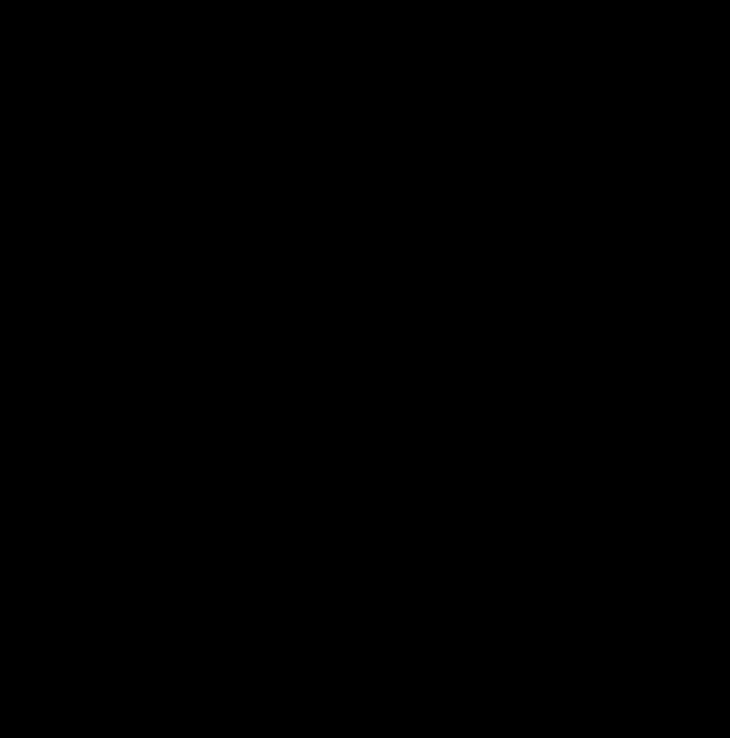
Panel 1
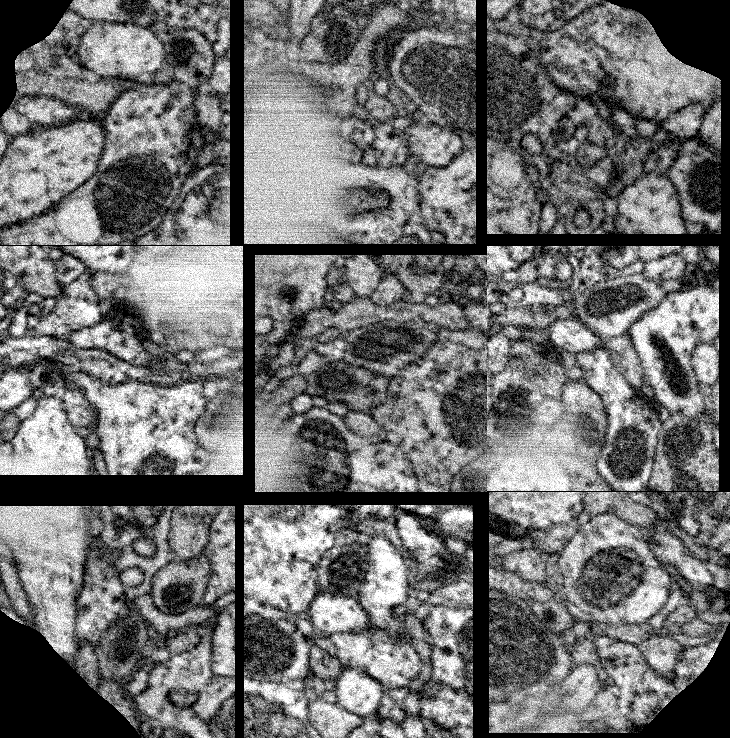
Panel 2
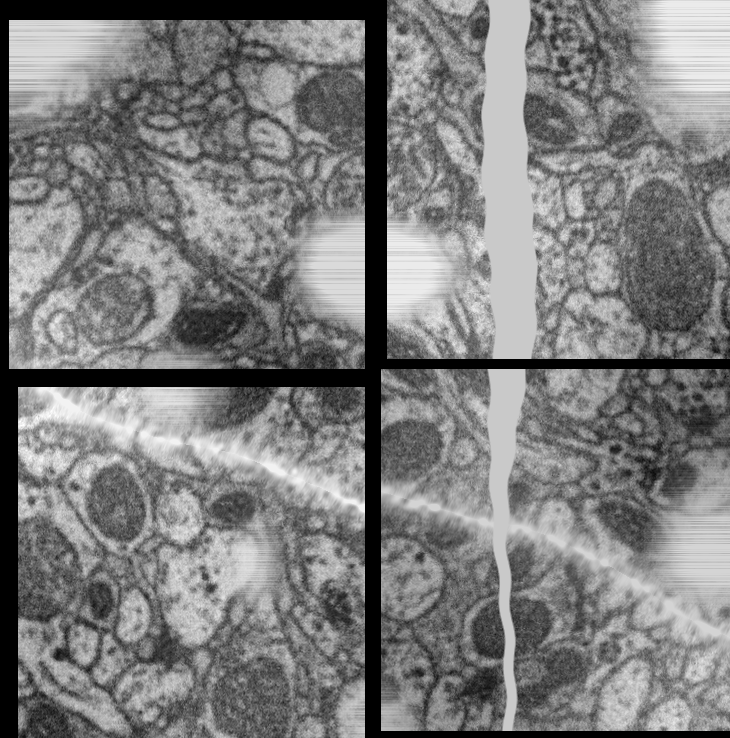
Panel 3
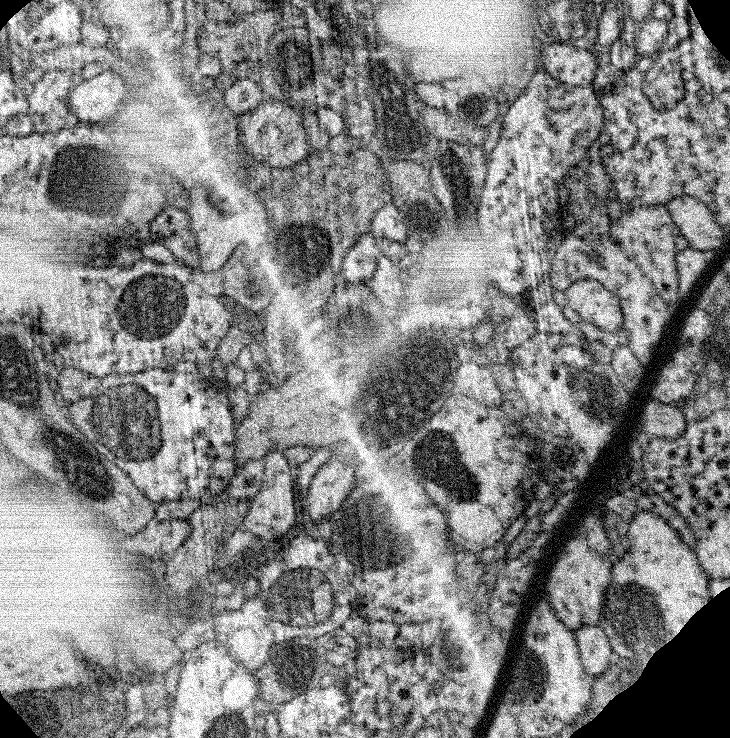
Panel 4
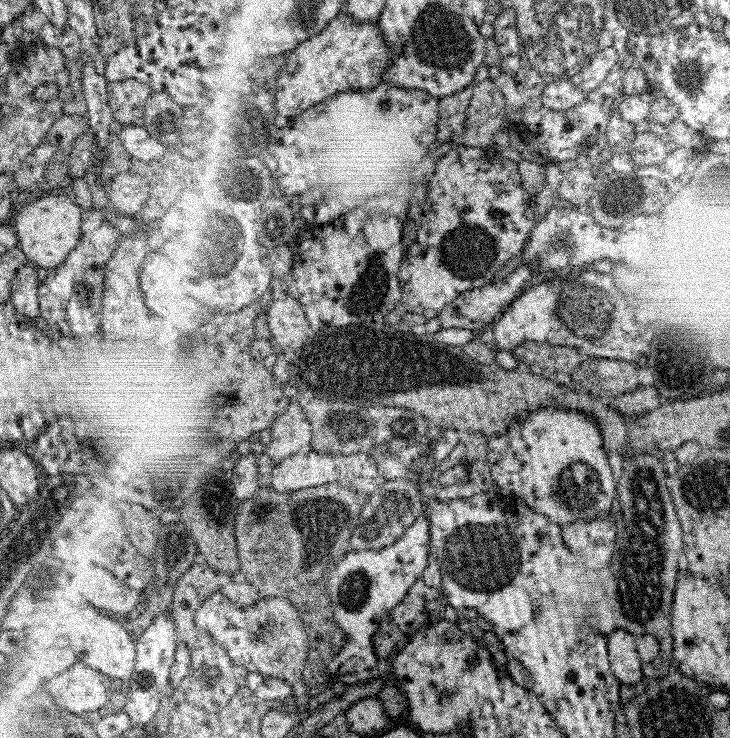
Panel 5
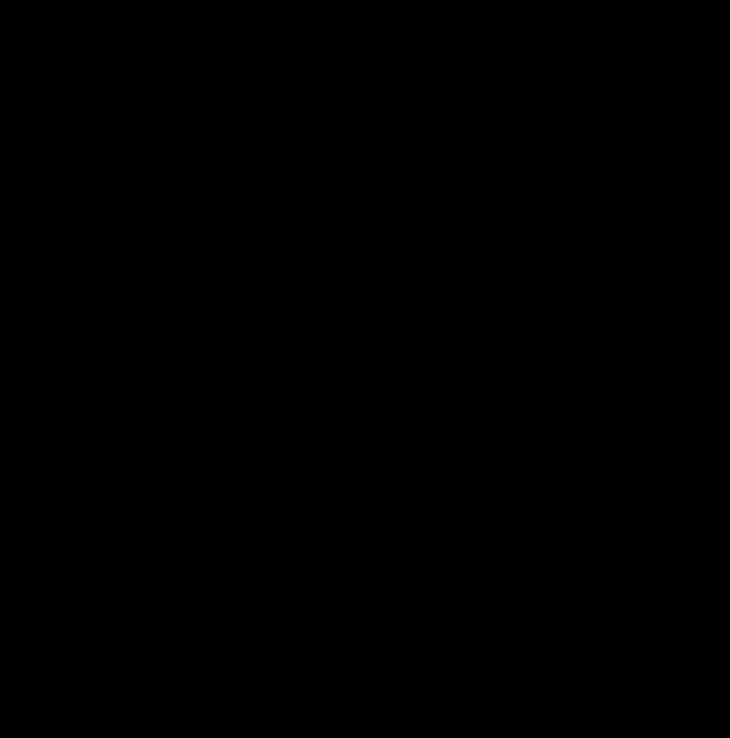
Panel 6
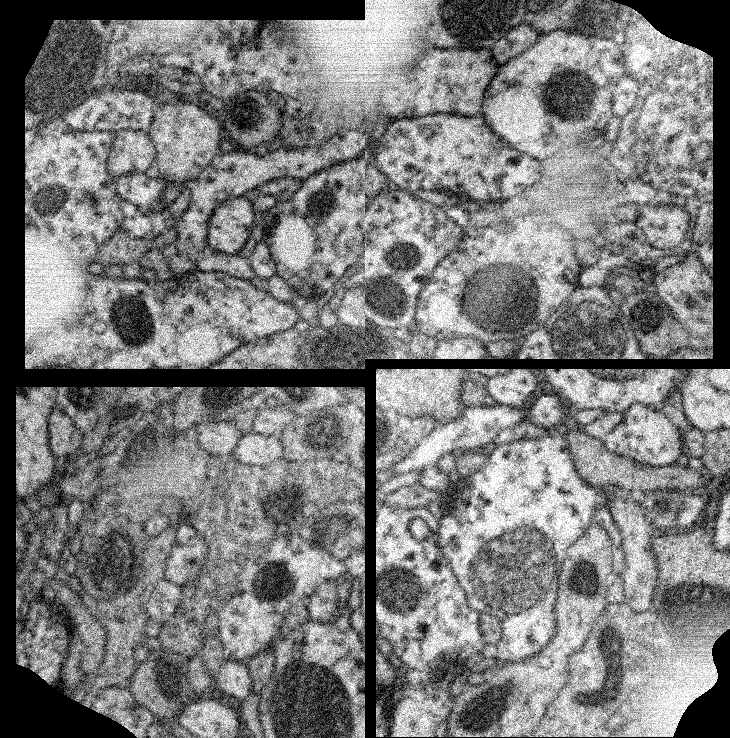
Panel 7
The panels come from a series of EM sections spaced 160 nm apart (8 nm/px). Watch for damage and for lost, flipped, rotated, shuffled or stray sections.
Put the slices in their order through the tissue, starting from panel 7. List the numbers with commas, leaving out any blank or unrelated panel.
7, 4, 5, 3, 2

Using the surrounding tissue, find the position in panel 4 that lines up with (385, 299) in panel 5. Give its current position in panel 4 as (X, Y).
(422, 466)

